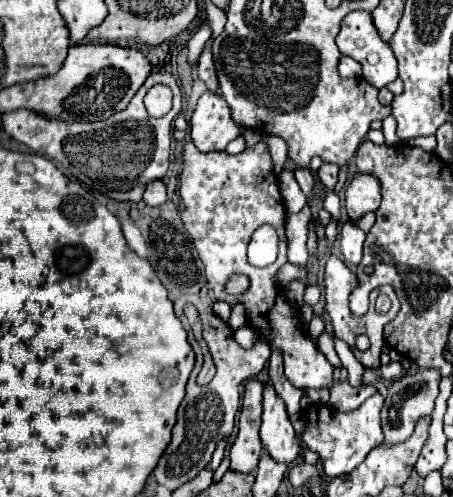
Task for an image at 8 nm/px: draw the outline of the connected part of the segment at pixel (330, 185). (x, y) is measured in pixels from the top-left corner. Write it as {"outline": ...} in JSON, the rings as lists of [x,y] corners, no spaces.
{"outline":[[[321,164],[319,168],[319,180],[321,184],[327,188],[327,190],[333,190],[335,184],[337,184],[337,172],[339,172],[339,166],[337,164]]]}

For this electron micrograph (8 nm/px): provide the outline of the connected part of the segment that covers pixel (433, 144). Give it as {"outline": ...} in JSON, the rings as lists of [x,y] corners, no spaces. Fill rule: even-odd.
{"outline":[[[421,136],[421,138],[413,138],[407,142],[409,146],[417,146],[417,148],[423,148],[425,152],[435,152],[437,148],[437,140],[435,136]]]}

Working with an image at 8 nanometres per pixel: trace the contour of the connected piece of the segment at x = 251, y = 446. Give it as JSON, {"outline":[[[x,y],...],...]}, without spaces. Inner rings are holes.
{"outline":[[[249,380],[243,392],[243,406],[239,414],[239,434],[229,450],[233,472],[249,474],[257,468],[261,448],[263,448],[259,438],[261,412],[263,412],[261,400],[263,400],[263,382]]]}

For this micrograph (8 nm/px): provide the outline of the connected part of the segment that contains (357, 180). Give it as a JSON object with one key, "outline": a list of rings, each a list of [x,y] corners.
{"outline":[[[357,174],[345,190],[345,208],[349,220],[359,220],[367,212],[377,212],[381,204],[379,180],[371,174]]]}

